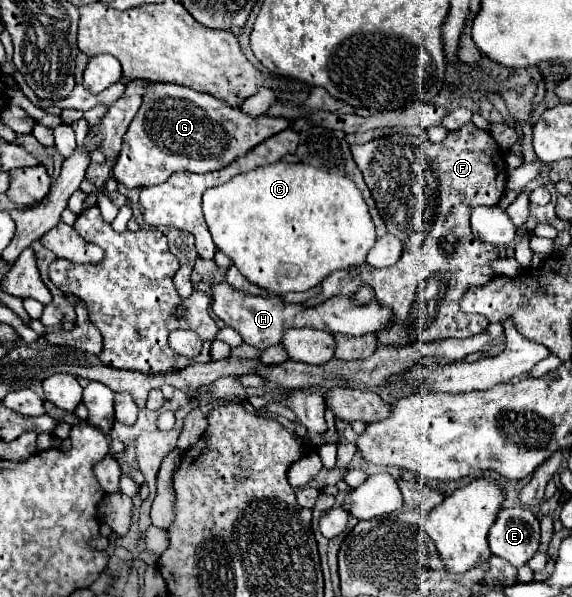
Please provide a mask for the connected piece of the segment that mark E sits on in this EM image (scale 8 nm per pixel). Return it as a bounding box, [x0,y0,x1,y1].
[488,508,540,568]

